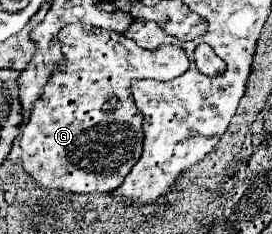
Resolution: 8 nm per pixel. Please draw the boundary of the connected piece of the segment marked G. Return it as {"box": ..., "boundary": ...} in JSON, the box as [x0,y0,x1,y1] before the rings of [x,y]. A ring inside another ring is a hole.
{"box":[19,25,189,195],"boundary":[[[67,25],[59,33],[59,43],[63,51],[61,69],[57,69],[49,77],[19,137],[19,145],[23,151],[21,155],[23,169],[31,171],[29,175],[35,179],[35,183],[47,189],[63,189],[63,191],[93,193],[93,195],[115,191],[125,181],[133,165],[139,161],[143,145],[143,125],[141,125],[143,119],[139,109],[135,107],[131,95],[131,83],[139,79],[161,79],[161,81],[175,79],[189,69],[189,59],[179,45],[161,45],[159,49],[149,51],[141,49],[135,41],[127,39],[125,35],[91,25]],[[97,133],[111,135],[111,143],[97,145]]]}

